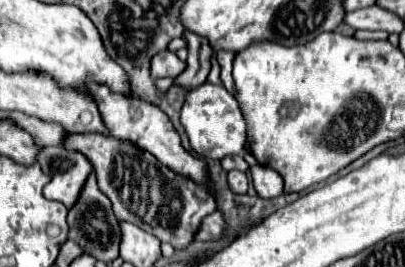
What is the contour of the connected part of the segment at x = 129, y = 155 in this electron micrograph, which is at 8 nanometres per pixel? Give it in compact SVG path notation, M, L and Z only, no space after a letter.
M66 133L64 149L78 151L92 163L98 187L112 201L114 215L120 221L138 225L142 231L170 243L174 249L184 249L192 241L202 219L216 211L216 201L204 185L160 165L154 155L138 149L130 141L120 141L102 133Z

